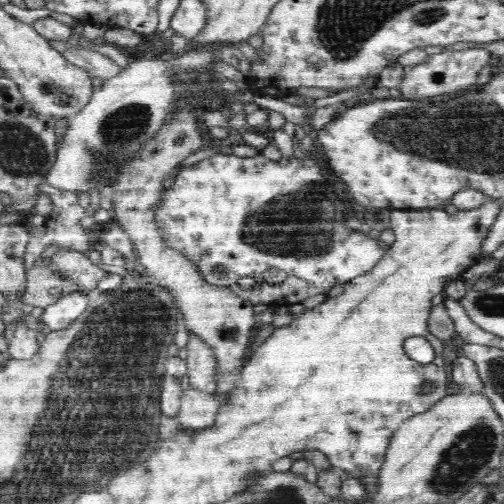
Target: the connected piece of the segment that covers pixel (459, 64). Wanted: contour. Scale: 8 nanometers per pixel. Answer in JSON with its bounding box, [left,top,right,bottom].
[398,48,492,100]

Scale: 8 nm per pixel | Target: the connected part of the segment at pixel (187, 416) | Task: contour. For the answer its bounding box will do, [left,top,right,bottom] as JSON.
[177,389,220,429]

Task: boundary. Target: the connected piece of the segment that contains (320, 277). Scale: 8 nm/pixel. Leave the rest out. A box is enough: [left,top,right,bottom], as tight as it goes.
[155,153,389,306]

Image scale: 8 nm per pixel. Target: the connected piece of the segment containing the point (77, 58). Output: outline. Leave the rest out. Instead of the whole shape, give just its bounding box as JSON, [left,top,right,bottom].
[63,45,121,80]

